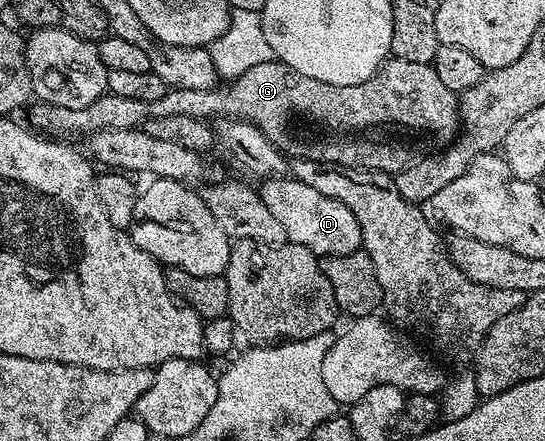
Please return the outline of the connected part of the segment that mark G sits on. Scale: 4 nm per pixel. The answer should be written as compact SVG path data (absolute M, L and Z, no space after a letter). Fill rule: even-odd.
M272 58L268 62L260 62L260 66L252 66L252 70L244 70L244 74L240 74L225 86L227 88L215 86L208 90L172 88L167 90L164 98L152 102L149 106L144 102L132 102L132 98L120 98L109 94L101 96L92 106L80 110L68 110L55 104L38 102L29 109L29 112L31 111L31 121L29 120L29 123L35 129L48 134L62 134L58 132L86 132L85 134L90 134L100 128L139 127L142 121L147 119L148 112L150 116L188 114L189 116L195 116L197 120L207 122L213 121L215 118L226 117L235 120L247 120L250 124L255 124L284 154L289 153L294 158L304 154L304 160L317 160L335 166L341 166L346 160L356 160L358 158L358 146L352 148L354 152L350 152L350 142L354 142L354 136L350 136L348 132L352 132L352 130L358 130L358 128L364 128L364 126L370 126L370 124L400 122L400 120L404 124L424 126L424 128L440 128L440 126L448 126L448 122L450 122L450 126L460 124L458 114L459 97L440 82L433 64L404 62L397 58L387 59L374 76L360 85L329 85L328 82L316 81L314 78L296 73L288 65ZM338 136L342 136L344 140L336 142Z

